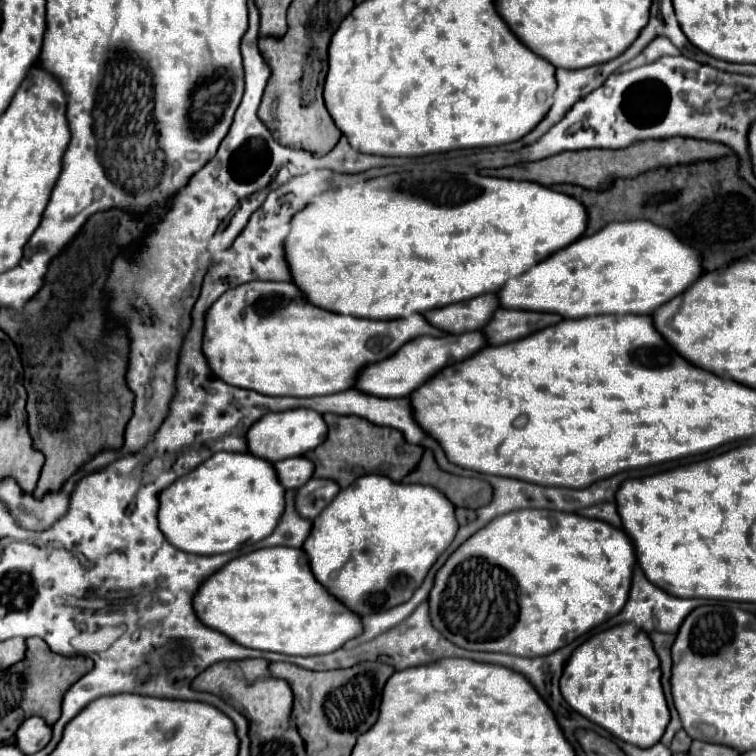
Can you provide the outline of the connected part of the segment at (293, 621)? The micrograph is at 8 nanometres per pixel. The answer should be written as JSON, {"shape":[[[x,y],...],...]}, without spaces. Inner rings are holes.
{"shape":[[[267,547],[241,555],[221,567],[207,579],[207,583],[199,587],[193,599],[195,613],[201,623],[225,633],[243,647],[285,655],[317,655],[337,651],[349,639],[355,639],[363,633],[363,621],[357,613],[349,611],[339,599],[335,599],[335,595],[331,595],[329,589],[315,579],[315,575],[311,575],[313,571],[307,561],[309,559],[303,549],[291,547]]]}

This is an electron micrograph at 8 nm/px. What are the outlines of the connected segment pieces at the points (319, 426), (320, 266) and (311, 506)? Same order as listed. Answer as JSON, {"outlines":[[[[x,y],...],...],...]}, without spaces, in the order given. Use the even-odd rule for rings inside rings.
{"outlines":[[[[291,409],[281,413],[269,413],[261,417],[249,431],[247,431],[247,445],[249,451],[257,457],[269,459],[269,461],[281,461],[287,457],[305,455],[307,451],[321,445],[327,437],[327,425],[321,417],[321,413],[313,409]]],[[[393,173],[317,195],[293,217],[285,251],[293,281],[313,305],[353,317],[405,319],[411,313],[501,291],[509,279],[577,241],[587,229],[587,219],[581,201],[531,181],[451,173]]],[[[311,479],[307,481],[295,497],[295,505],[301,517],[315,519],[339,493],[339,485],[333,479]]]]}

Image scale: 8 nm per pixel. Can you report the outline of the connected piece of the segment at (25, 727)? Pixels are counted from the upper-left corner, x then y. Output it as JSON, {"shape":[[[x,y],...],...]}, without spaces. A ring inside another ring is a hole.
{"shape":[[[29,717],[25,719],[25,723],[21,723],[15,737],[17,737],[17,747],[21,747],[25,755],[33,755],[49,743],[51,727],[47,727],[41,717]]]}

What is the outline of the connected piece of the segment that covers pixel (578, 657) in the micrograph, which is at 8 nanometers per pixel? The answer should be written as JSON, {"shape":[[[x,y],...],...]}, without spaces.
{"shape":[[[631,623],[601,631],[571,653],[561,677],[561,695],[577,713],[641,749],[653,747],[669,723],[659,659],[647,633]]]}

